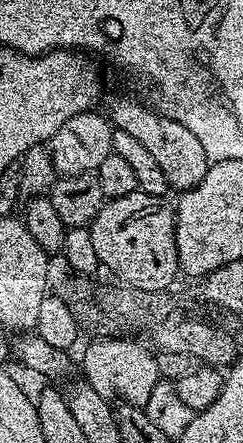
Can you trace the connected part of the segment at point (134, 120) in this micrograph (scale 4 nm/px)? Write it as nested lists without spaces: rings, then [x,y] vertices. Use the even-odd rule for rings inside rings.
[[[114,93],[106,101],[104,116],[114,129],[128,131],[128,135],[134,136],[148,152],[150,152],[156,163],[160,163],[160,171],[164,171],[164,179],[168,179],[171,190],[183,191],[193,189],[208,171],[211,160],[204,151],[204,147],[184,123],[176,123],[176,119],[168,119],[163,113],[141,105],[134,97],[121,97]]]

